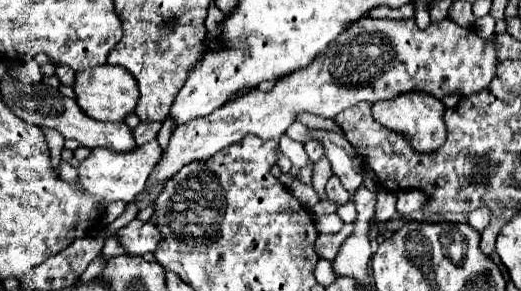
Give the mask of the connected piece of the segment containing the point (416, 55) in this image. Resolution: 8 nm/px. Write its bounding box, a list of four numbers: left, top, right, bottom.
[147,18,497,190]

